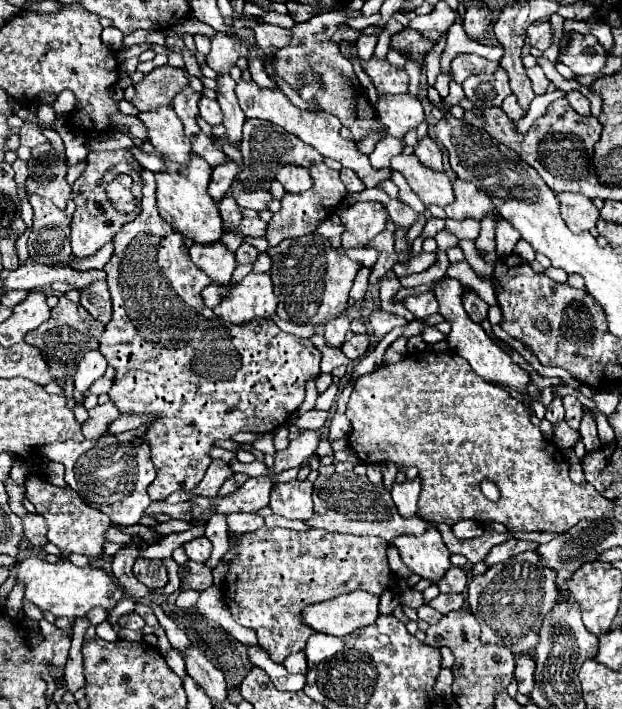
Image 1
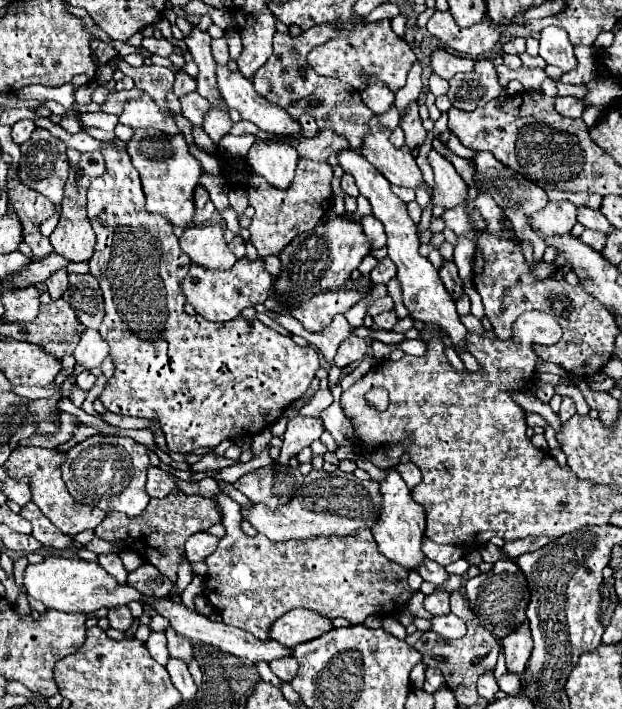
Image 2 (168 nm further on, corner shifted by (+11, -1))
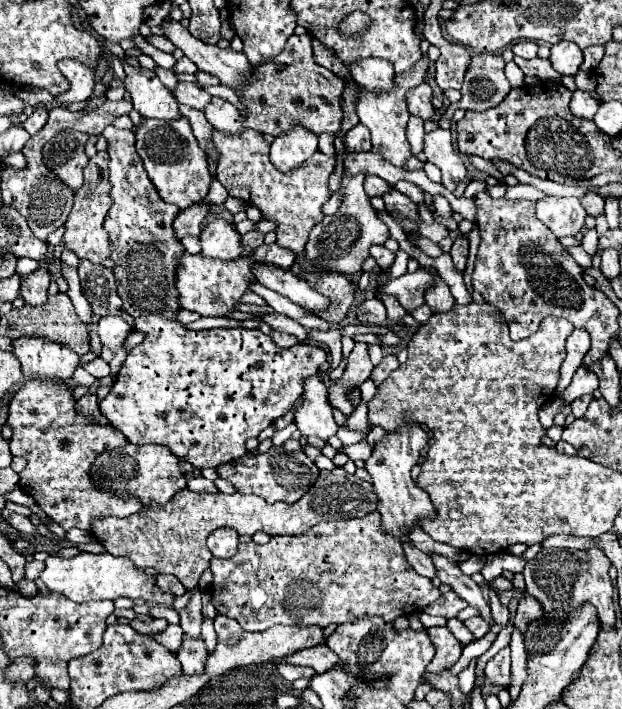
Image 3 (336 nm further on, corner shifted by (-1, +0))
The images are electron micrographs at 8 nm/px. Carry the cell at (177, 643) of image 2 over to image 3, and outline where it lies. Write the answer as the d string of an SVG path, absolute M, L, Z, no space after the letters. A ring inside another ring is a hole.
M194 588L194 594L192 594L188 606L178 612L180 614L180 626L190 636L200 636L200 626L204 622L200 610L202 610L202 590Z

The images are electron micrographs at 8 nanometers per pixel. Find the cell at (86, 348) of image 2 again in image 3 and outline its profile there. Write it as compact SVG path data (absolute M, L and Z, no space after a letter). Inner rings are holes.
M104 316L98 322L98 334L100 334L102 346L114 352L120 348L120 344L126 340L130 332L132 332L132 326L120 316Z

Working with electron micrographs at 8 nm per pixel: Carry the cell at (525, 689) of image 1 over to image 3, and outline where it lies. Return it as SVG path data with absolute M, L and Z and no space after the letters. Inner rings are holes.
M528 592L524 594L524 598L518 604L518 612L516 612L516 628L520 632L526 632L528 622L540 618L544 614L542 604L538 604L538 600L534 600L534 596L528 596Z

